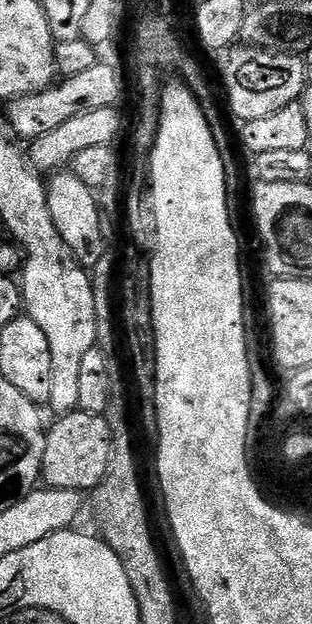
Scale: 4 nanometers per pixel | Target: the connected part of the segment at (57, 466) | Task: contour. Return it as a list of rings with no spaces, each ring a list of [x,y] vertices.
[[[71,411],[60,415],[46,432],[42,482],[58,491],[94,492],[107,475],[113,454],[111,427],[102,415]]]

